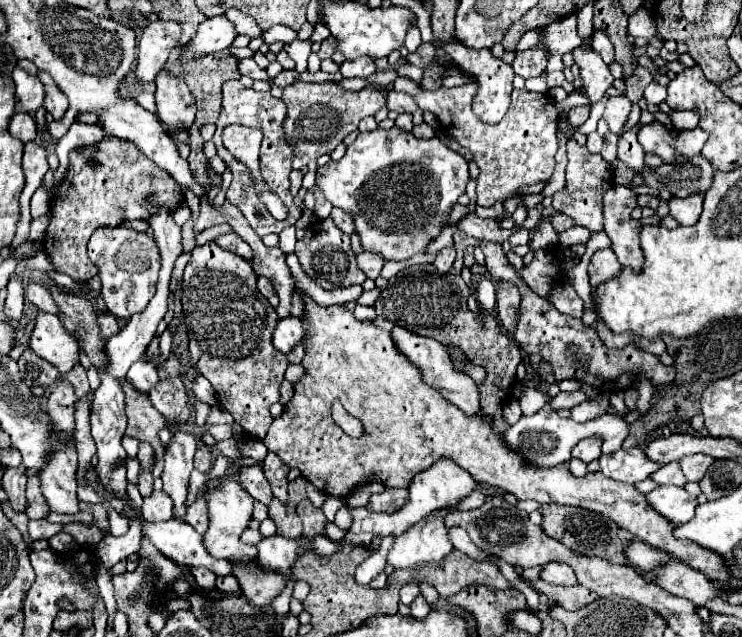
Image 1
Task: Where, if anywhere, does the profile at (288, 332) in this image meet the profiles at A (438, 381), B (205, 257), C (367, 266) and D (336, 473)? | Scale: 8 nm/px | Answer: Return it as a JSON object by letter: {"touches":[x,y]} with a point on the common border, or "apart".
{"A":"apart","B":{"touches":[272,342]},"C":"apart","D":{"touches":[303,328]}}

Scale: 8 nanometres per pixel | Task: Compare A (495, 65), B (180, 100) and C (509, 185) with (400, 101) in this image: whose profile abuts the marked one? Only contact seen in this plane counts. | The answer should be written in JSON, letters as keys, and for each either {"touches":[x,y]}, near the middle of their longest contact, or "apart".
{"A":"apart","B":"apart","C":{"touches":[411,94]}}

